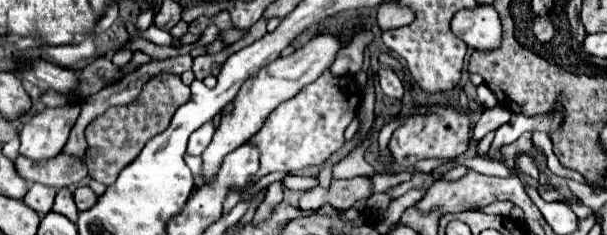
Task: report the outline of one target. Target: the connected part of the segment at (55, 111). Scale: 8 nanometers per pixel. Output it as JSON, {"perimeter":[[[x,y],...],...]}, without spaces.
{"perimeter":[[[67,103],[63,107],[47,107],[33,115],[19,133],[21,155],[33,161],[45,161],[59,155],[79,113],[81,105]]]}

